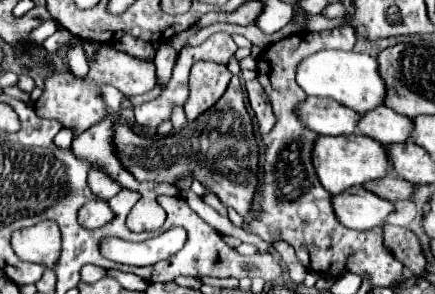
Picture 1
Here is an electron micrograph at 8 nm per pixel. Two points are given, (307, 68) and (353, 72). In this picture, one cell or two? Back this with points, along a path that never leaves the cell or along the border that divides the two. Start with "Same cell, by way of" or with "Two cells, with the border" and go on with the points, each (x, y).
Same cell, by way of (330, 71)

